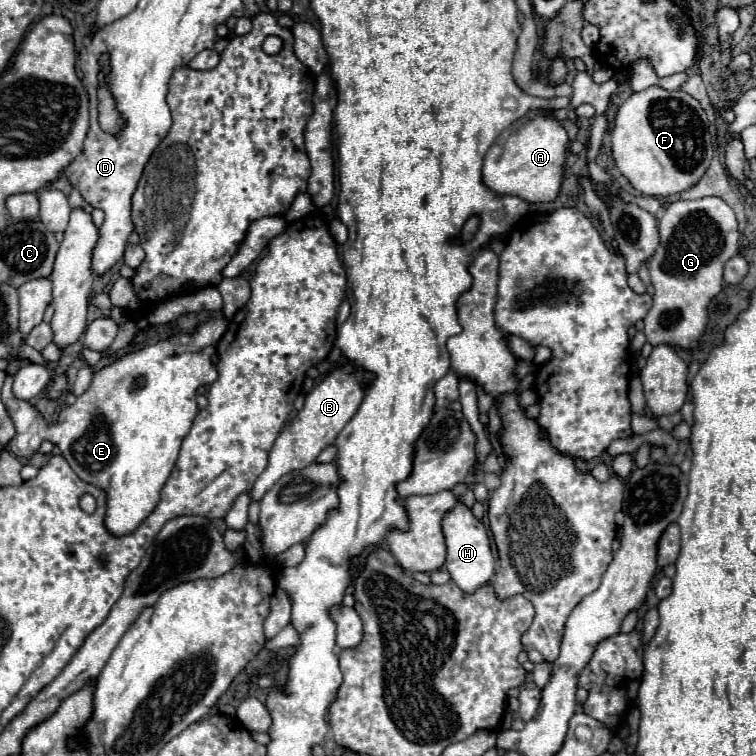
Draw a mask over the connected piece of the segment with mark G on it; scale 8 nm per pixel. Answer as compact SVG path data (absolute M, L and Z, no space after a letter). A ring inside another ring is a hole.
M703 197L697 201L675 201L671 203L659 219L659 247L649 259L649 273L651 283L655 287L653 307L643 319L643 333L647 343L653 347L665 343L669 347L681 349L695 349L699 339L703 337L707 323L709 323L709 303L723 287L723 267L725 263L739 253L739 229L733 209L719 197Z

